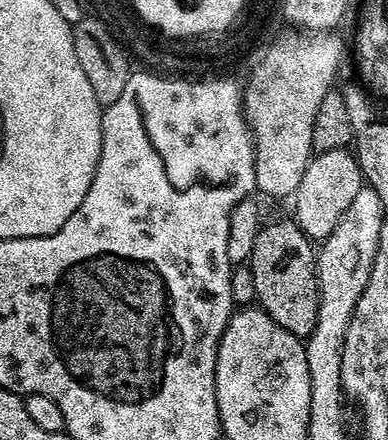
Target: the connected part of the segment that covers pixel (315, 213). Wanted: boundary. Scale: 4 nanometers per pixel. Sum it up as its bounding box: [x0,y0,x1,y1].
[292,148,364,242]

